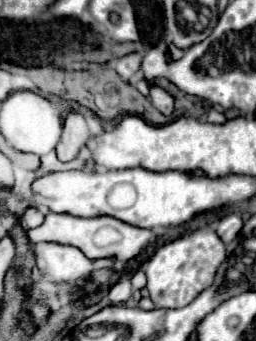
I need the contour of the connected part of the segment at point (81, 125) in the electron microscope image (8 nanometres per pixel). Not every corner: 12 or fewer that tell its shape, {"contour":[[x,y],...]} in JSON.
{"contour":[[69,111],[57,143],[61,161],[79,155],[93,127],[81,111]]}

